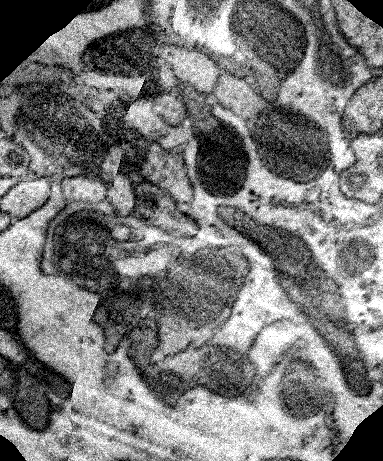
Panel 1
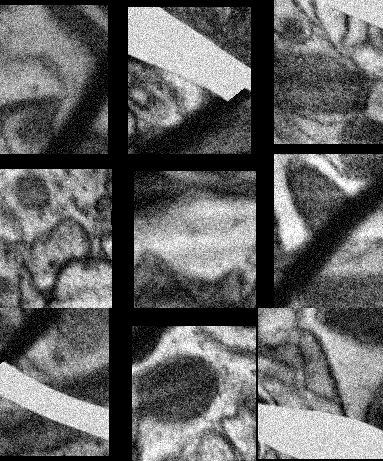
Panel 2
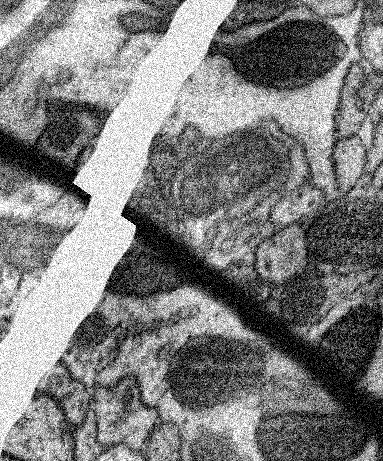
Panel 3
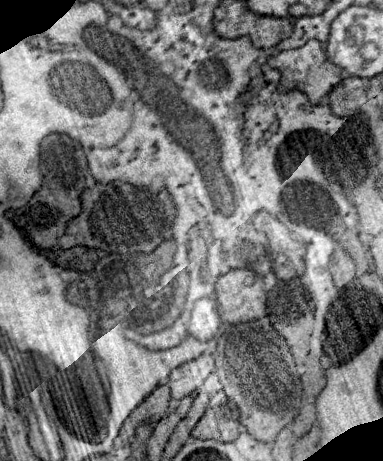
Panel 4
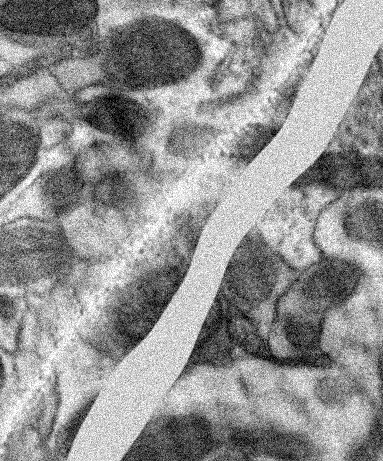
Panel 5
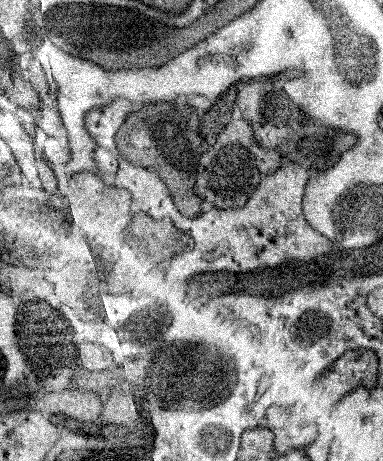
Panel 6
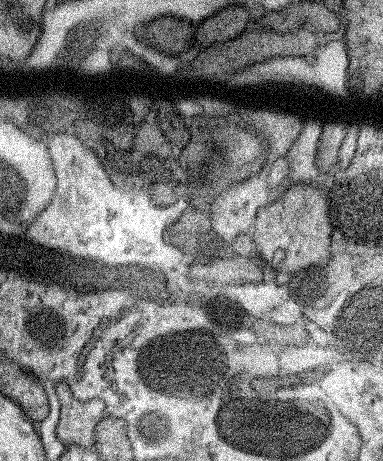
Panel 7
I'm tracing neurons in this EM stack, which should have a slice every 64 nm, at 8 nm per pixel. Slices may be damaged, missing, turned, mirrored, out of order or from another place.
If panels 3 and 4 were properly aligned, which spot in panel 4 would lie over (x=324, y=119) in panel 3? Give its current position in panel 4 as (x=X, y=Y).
(x=143, y=384)

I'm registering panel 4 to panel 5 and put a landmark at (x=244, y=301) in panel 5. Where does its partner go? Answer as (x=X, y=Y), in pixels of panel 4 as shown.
(x=101, y=238)

